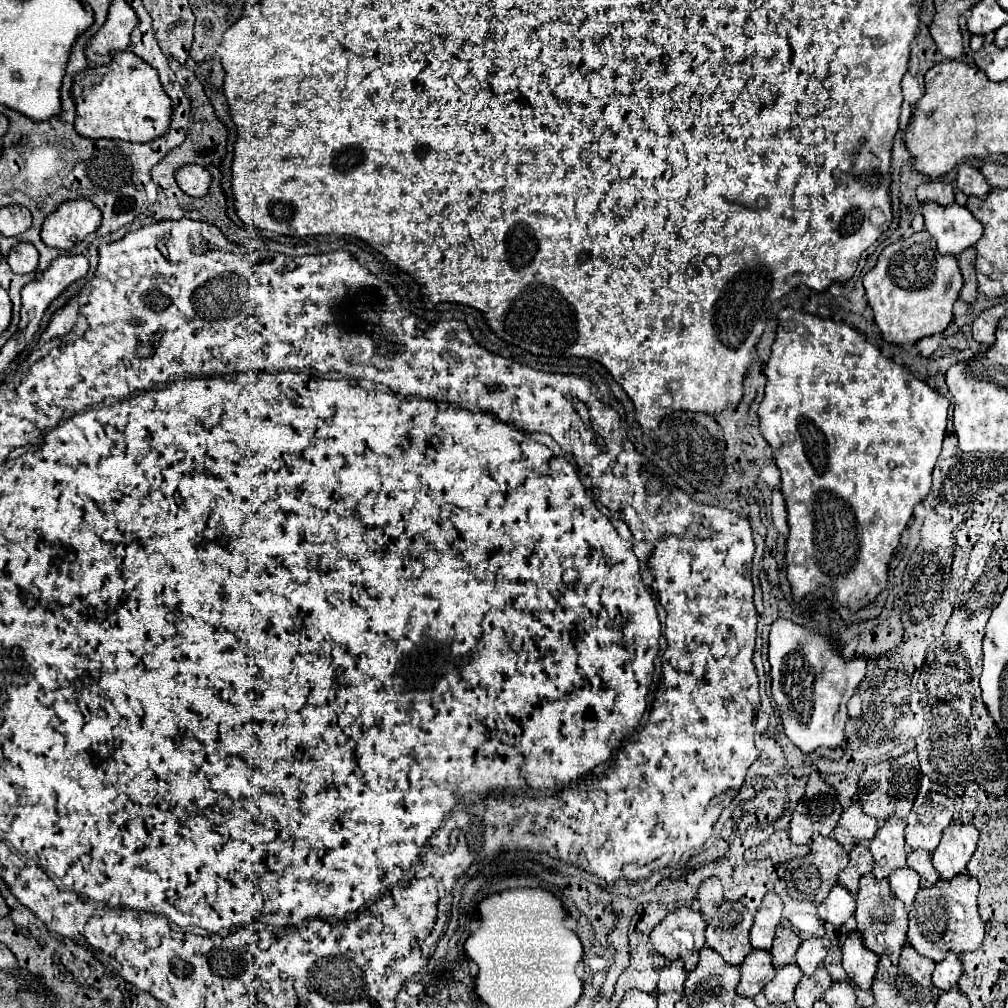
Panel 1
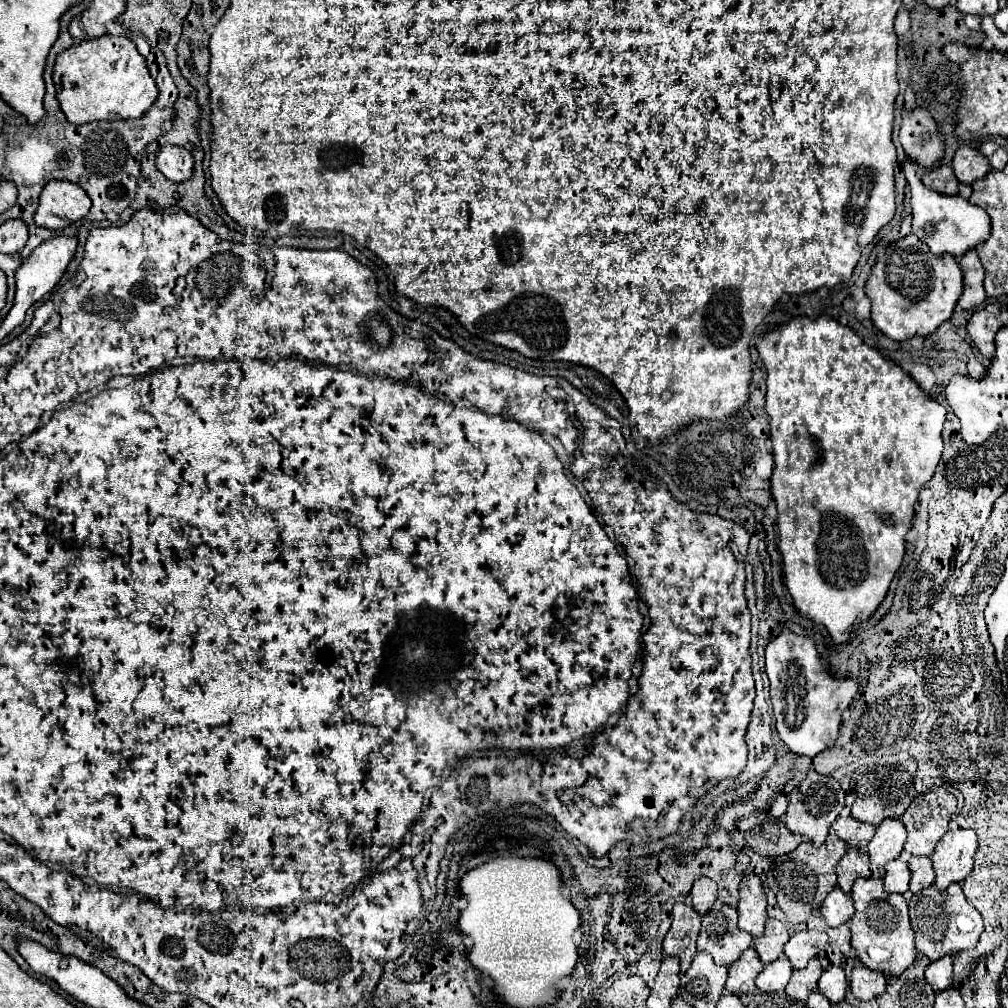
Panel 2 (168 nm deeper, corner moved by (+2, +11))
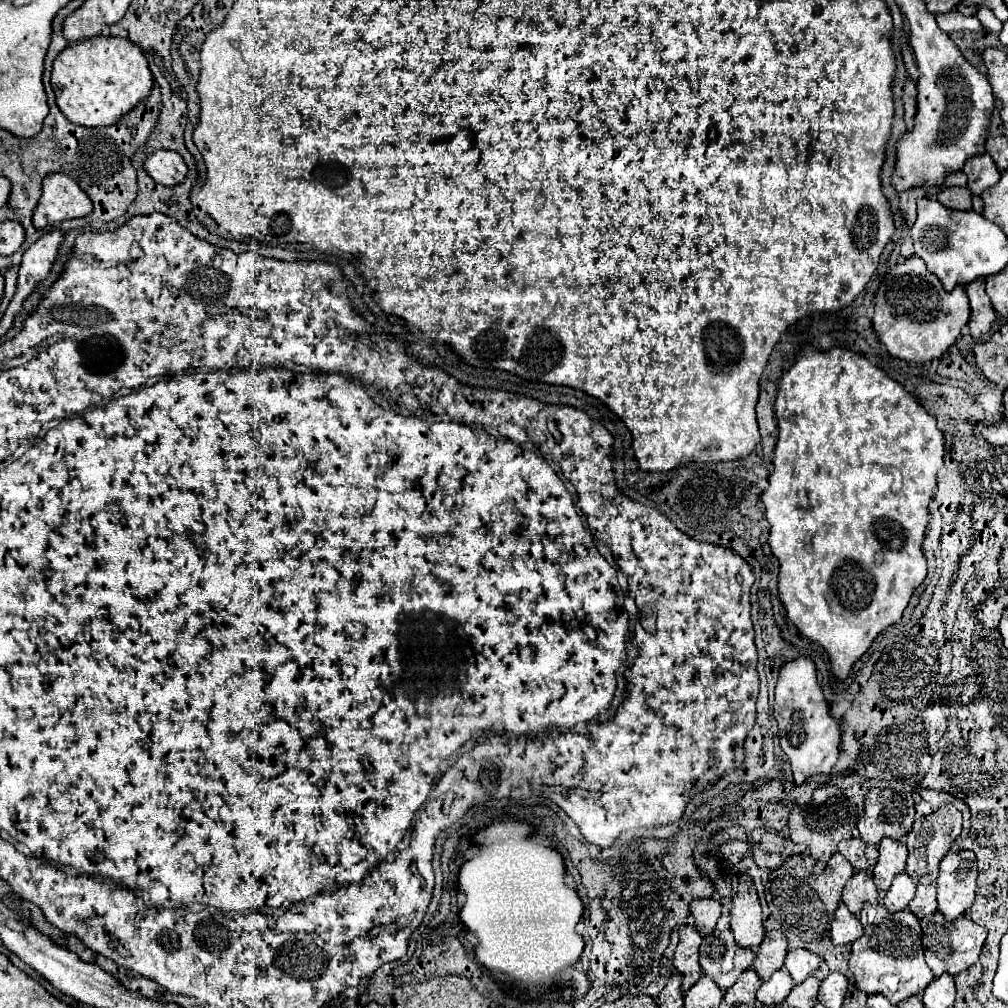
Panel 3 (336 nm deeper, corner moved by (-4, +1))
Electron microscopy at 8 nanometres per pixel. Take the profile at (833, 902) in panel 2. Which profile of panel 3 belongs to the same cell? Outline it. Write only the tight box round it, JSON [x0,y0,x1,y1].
[832,904,864,944]

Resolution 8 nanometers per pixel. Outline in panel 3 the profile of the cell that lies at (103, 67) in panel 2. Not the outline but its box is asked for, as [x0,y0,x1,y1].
[52,36,152,126]

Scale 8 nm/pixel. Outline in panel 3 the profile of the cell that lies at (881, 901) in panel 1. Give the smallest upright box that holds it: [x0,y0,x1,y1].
[850,902,934,1004]

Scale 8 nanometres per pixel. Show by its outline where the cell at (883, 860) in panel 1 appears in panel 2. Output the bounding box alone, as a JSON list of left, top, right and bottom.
[868,820,906,878]

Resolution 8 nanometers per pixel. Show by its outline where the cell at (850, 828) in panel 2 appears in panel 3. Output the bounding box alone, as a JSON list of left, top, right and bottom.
[838,836,878,870]

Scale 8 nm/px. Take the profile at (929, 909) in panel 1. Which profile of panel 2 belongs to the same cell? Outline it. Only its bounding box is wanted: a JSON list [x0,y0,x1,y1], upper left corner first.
[908,884,982,962]

